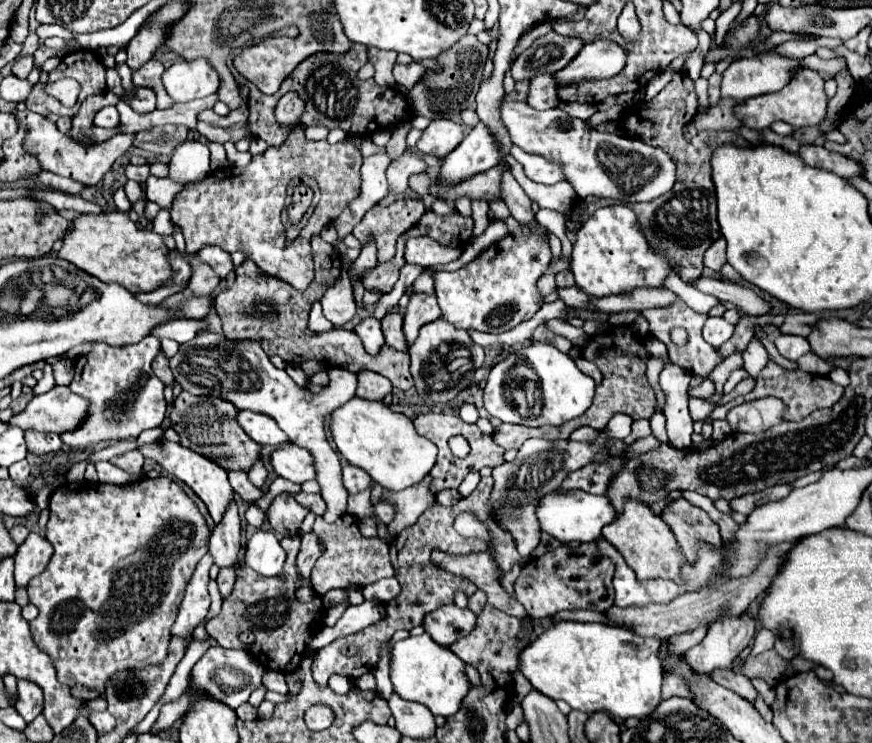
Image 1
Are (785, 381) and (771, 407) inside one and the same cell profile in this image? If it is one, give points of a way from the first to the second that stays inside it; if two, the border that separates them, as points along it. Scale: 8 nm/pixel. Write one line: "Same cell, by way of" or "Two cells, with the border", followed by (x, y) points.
Two cells, with the border (726, 418), (727, 414), (735, 406), (761, 398), (775, 397), (782, 399), (785, 403), (784, 421)

